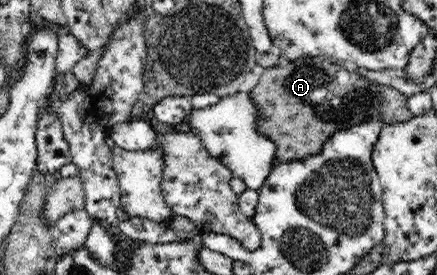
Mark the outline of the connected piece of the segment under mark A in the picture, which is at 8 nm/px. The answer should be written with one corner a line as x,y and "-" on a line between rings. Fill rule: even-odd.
316,58
296,59
286,67
266,67
260,80
251,90
252,98
258,103
260,125
258,128
274,140
278,151
274,163
303,160
307,155
319,154
324,142
338,130
360,125
368,119
379,119
381,125
390,125
412,118
407,106
407,97
391,86
379,85
366,80
351,67

